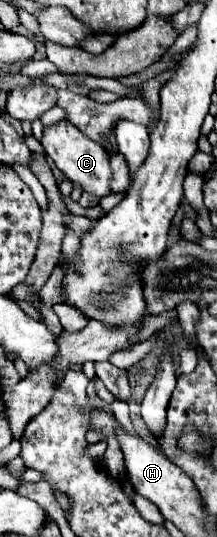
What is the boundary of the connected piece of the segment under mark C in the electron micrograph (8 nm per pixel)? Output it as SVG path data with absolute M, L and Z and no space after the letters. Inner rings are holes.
M61 120L59 124L45 128L43 130L43 140L41 140L47 156L55 162L55 166L77 186L81 186L83 192L95 196L97 200L105 198L111 190L111 166L109 166L109 154L103 146L99 146L97 142L85 138L85 134L81 134L81 130L77 130L77 126L73 126L71 122Z

